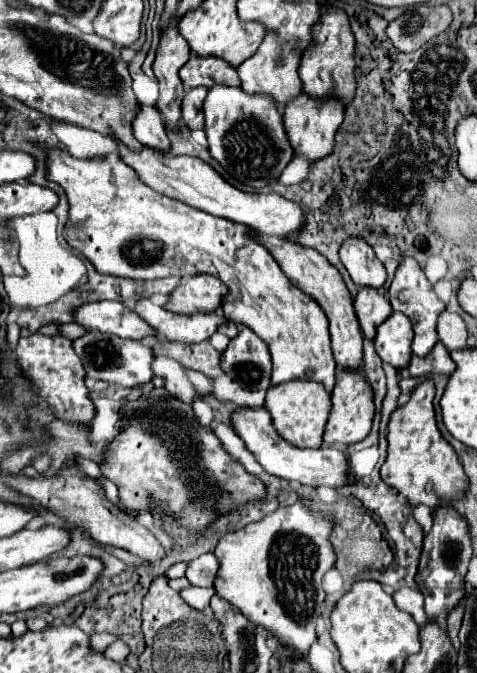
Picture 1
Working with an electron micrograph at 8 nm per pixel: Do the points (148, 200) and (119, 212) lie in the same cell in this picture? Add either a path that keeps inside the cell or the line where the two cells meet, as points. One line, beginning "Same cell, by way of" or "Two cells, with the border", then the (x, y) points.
Same cell, by way of (134, 210)

